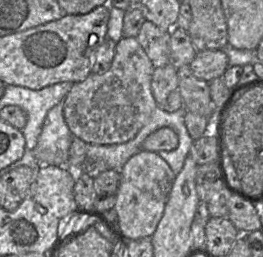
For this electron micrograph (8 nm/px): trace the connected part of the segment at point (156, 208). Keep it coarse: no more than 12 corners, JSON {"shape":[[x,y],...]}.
{"shape":[[144,149],[120,172],[114,227],[151,238],[177,174]]}

